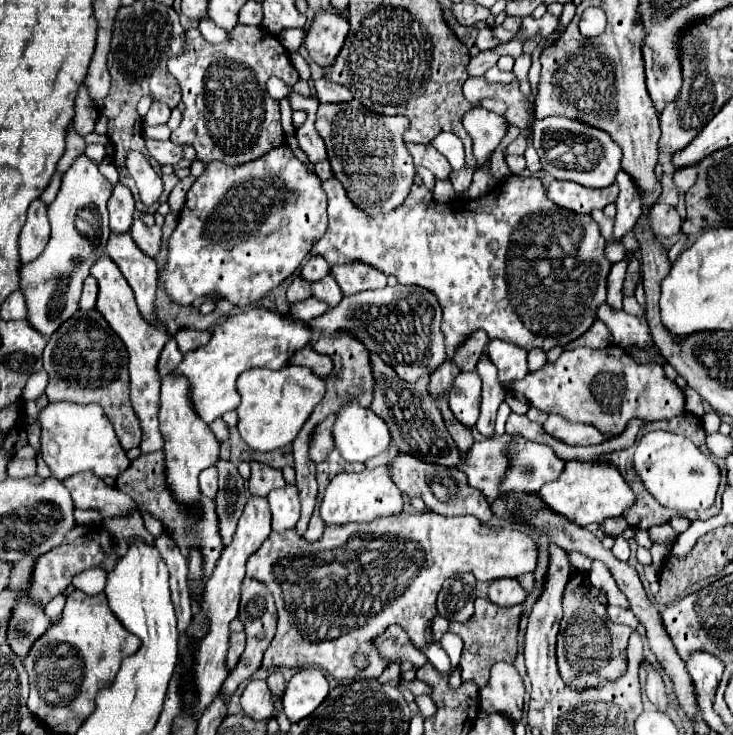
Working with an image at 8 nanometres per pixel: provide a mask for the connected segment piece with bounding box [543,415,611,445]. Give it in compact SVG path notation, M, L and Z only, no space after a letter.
M549 415L549 419L543 423L545 431L569 445L599 445L611 439L609 433L599 431L593 425L577 425L563 421L559 415Z

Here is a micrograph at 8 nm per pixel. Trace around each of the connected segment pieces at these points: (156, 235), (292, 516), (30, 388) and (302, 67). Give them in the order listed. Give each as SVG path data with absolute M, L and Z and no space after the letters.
M135 215L133 225L131 225L131 235L135 239L135 243L151 257L157 255L159 251L159 243L161 243L161 229L157 225L149 227L143 223L143 219L139 215Z
M285 485L283 489L273 489L269 495L269 507L273 515L273 531L287 531L293 529L299 521L301 513L301 499L297 485Z
M41 369L29 377L29 381L21 393L21 399L23 401L35 401L37 397L41 397L45 393L45 387L47 387L47 373Z
M298 51L291 54L291 62L294 64L295 69L297 69L300 78L308 81L311 77L310 68L308 63L300 56Z

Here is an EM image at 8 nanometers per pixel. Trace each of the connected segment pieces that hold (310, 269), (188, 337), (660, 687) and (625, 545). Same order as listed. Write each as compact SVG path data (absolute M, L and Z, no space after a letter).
M311 255L309 261L301 269L301 277L307 279L309 283L321 281L325 275L329 275L329 263L319 255Z
M181 329L177 335L175 335L177 343L179 343L179 349L183 353L189 353L189 351L195 351L203 345L207 345L211 341L211 333L209 331L191 331L191 329Z
M647 663L647 683L645 683L645 693L651 699L651 703L657 703L659 711L667 711L667 695L665 695L665 683L661 675L657 673L655 663Z
M627 529L627 531L623 531L621 535L617 535L617 539L615 539L615 545L613 545L613 555L617 557L617 559L621 559L621 561L629 561L629 557L631 557L631 547L629 547L629 539L633 537L633 533L635 533L635 529Z

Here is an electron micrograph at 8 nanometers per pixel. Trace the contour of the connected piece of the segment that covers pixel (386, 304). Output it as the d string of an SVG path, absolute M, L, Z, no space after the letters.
M395 285L343 297L337 307L309 321L309 325L329 333L339 329L351 331L355 337L361 337L367 349L391 365L403 381L415 383L419 377L435 373L435 369L447 359L441 321L443 309L433 291L417 285Z

